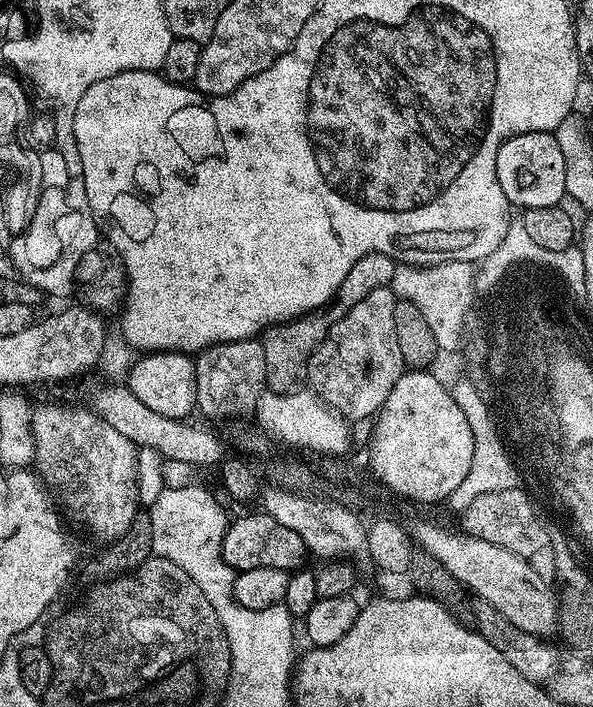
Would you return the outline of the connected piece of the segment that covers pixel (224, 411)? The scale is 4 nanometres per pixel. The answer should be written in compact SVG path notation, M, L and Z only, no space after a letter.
M262 339L224 341L214 344L199 353L194 360L196 366L196 408L208 416L230 416L244 418L255 413L256 403L266 378L266 353L262 350Z

